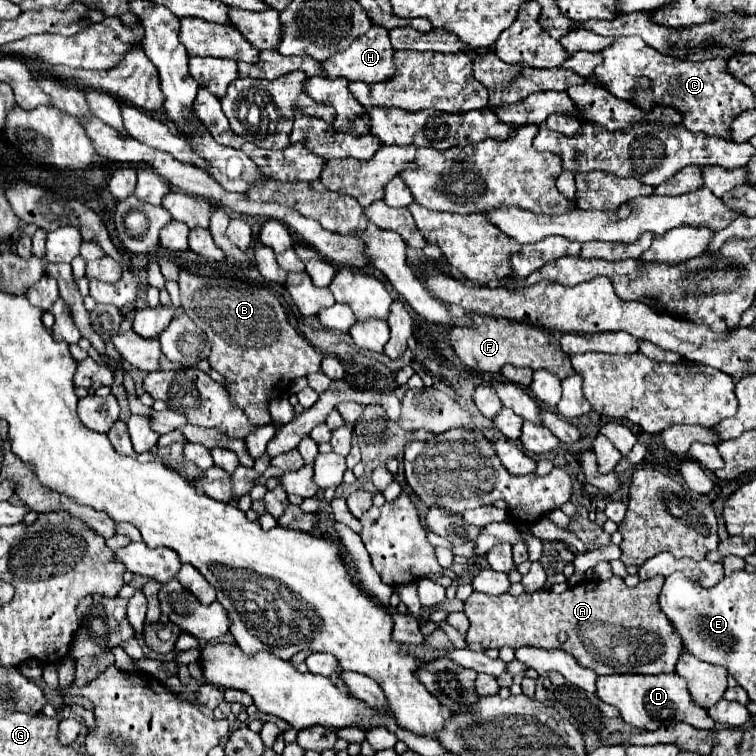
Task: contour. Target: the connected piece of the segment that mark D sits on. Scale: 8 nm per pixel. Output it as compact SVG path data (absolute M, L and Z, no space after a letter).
M677 673L671 675L605 675L597 679L597 697L609 705L615 705L621 713L621 719L633 727L655 731L661 725L671 721L683 721L695 729L713 729L713 721L707 715L707 709L691 701L687 681Z

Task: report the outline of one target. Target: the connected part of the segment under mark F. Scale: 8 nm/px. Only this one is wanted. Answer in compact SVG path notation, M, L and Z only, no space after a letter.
M471 315L473 325L471 327L457 327L449 331L449 343L455 349L461 363L465 363L471 369L497 373L503 365L511 363L515 367L531 367L535 369L547 369L559 379L565 379L573 375L571 357L561 351L559 339L555 335L549 335L543 329L531 327L527 323L515 323L509 319L493 319L483 315Z

